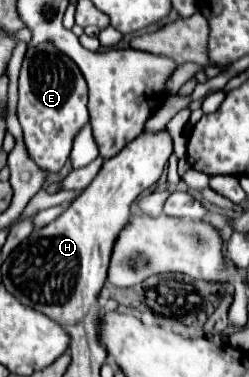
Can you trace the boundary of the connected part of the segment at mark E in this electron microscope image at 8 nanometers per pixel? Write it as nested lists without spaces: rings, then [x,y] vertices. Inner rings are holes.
[[[51,42],[27,48],[19,74],[19,104],[17,118],[23,126],[29,158],[43,170],[59,172],[69,158],[71,144],[81,126],[89,122],[87,84],[71,58],[55,50]]]

